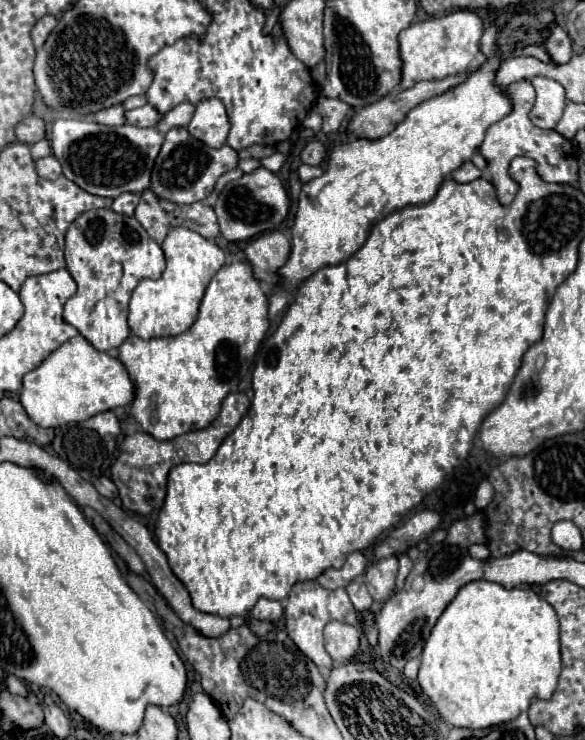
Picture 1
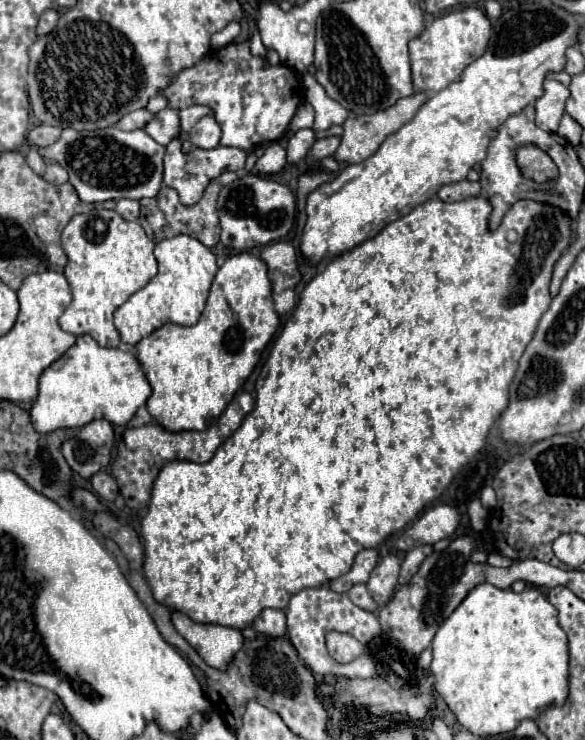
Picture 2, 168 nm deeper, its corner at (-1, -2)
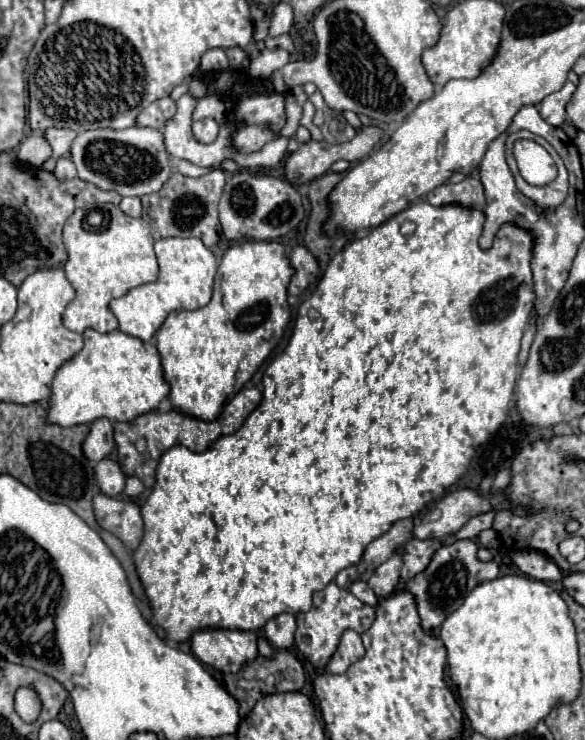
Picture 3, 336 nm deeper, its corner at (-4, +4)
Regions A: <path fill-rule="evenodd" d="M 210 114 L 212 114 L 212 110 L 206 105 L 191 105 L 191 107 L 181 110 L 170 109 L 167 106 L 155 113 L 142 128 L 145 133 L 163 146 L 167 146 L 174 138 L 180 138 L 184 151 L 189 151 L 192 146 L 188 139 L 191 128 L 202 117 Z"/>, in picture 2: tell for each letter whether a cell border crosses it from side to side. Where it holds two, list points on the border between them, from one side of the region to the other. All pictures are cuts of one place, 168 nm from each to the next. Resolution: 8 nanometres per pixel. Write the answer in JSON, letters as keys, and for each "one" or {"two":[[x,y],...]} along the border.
{"A":{"two":[[179,110],[178,126],[188,134]]}}

